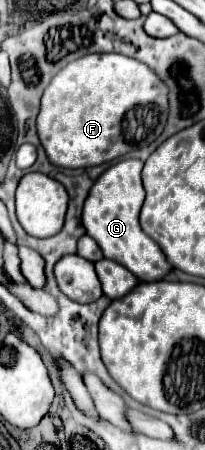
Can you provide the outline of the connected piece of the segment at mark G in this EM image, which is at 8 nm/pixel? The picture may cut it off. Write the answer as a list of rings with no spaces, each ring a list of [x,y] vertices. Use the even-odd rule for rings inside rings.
[[[128,158],[128,160],[122,160],[122,162],[114,164],[112,168],[108,168],[94,182],[94,186],[86,198],[82,222],[84,222],[86,234],[92,236],[98,242],[98,246],[102,248],[104,258],[116,260],[118,264],[126,266],[142,282],[156,282],[156,280],[162,280],[172,270],[172,266],[166,260],[160,246],[144,234],[144,230],[140,228],[140,222],[138,222],[140,208],[144,202],[144,186],[140,180],[142,166],[144,166],[142,160]]]

